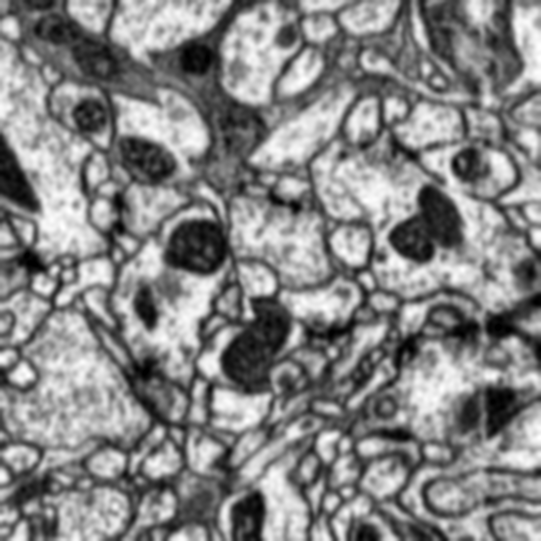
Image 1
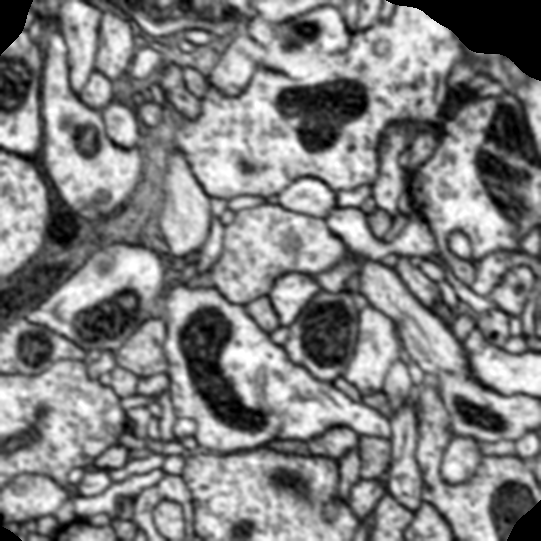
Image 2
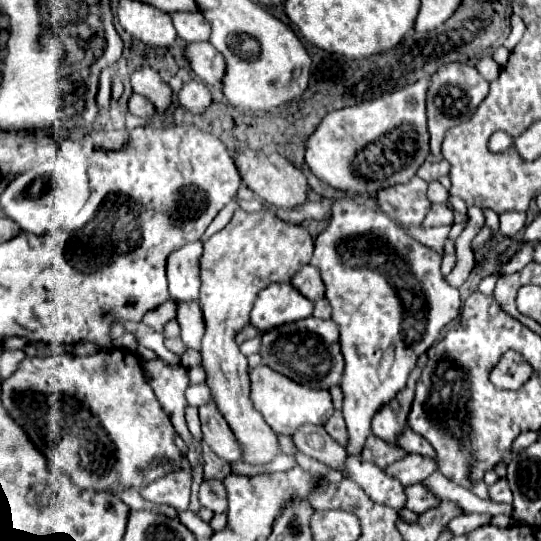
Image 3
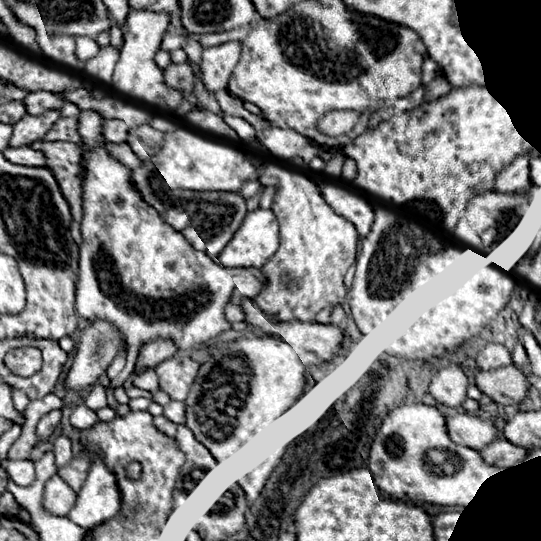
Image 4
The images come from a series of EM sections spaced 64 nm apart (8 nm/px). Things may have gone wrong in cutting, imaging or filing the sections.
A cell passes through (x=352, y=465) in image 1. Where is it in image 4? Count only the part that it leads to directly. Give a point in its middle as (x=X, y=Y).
(x=181, y=76)

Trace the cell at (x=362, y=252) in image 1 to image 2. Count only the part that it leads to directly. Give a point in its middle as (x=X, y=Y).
(x=307, y=194)

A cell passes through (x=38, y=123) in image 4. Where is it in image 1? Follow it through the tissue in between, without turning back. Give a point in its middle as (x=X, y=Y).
(x=109, y=464)

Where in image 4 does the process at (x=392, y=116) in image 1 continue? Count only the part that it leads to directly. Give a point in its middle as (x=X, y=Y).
(x=495, y=355)

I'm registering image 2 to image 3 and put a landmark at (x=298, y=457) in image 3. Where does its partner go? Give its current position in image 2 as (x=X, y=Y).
(x=419, y=387)

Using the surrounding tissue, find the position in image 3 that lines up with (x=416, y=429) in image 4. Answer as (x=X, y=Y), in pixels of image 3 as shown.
(x=244, y=85)

